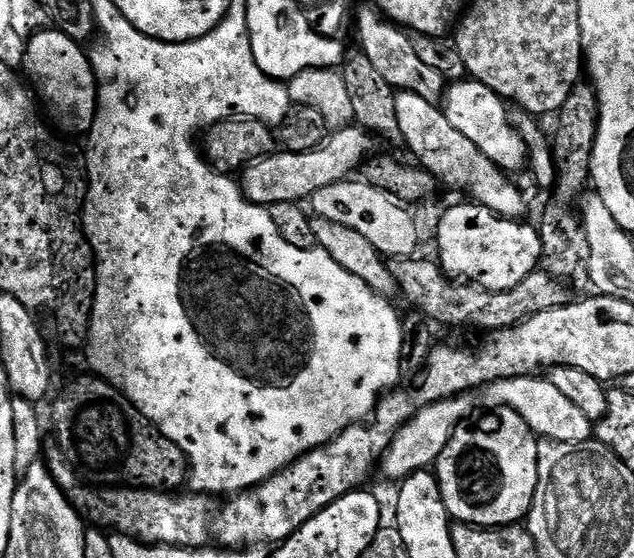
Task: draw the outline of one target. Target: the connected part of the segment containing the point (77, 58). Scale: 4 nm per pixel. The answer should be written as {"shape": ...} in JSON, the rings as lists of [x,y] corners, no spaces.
{"shape":[[[42,28],[37,33],[30,34],[24,46],[23,74],[35,90],[37,85],[36,93],[39,98],[41,93],[42,98],[40,101],[45,101],[57,113],[58,120],[63,125],[70,126],[75,133],[84,135],[92,130],[97,115],[97,77],[86,47],[56,28]]]}

